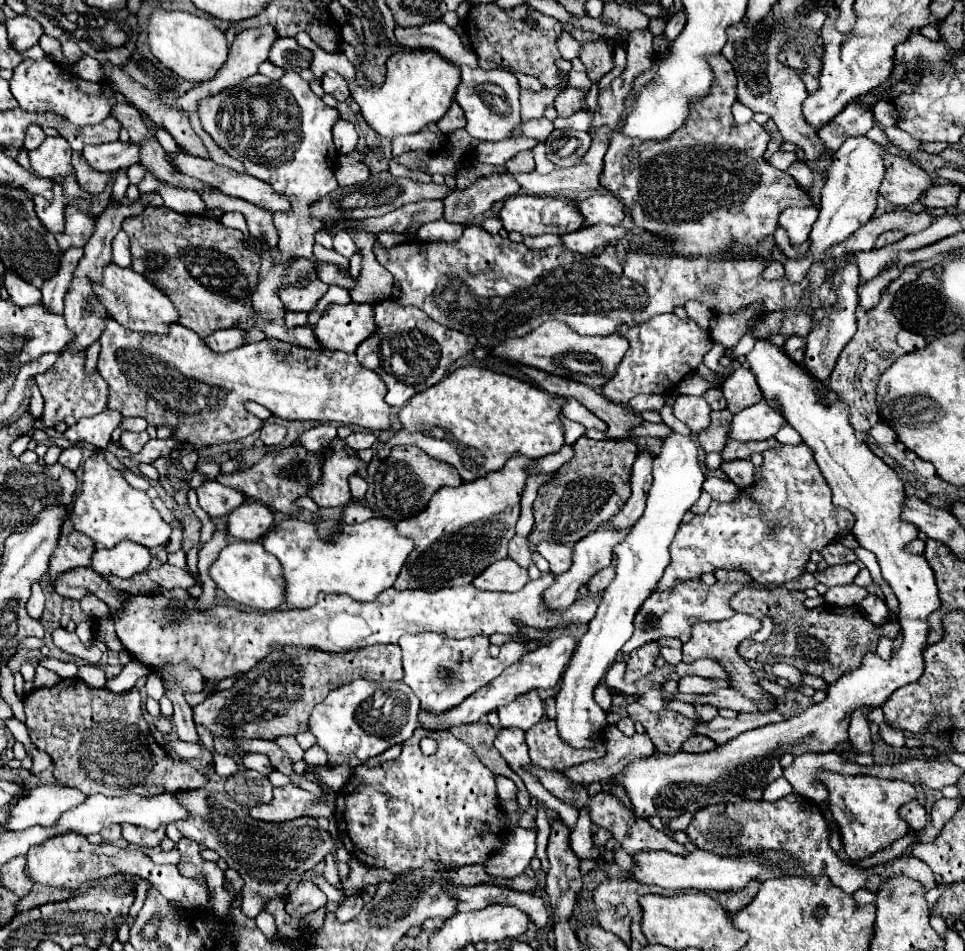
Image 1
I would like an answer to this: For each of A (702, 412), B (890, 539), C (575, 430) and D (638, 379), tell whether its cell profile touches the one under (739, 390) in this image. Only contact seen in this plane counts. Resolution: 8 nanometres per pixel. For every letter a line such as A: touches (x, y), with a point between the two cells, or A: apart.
A: apart
B: touches (756, 383)
C: apart
D: apart

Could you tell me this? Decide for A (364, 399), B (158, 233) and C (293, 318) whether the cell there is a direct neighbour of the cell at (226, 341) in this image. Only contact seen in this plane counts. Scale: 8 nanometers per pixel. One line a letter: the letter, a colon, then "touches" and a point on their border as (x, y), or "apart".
A: touches (221, 351)
B: touches (223, 329)
C: apart

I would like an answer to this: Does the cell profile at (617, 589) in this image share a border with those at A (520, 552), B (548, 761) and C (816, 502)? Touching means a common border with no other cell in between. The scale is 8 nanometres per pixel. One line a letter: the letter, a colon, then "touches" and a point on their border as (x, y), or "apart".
A: apart
B: touches (572, 744)
C: touches (670, 556)

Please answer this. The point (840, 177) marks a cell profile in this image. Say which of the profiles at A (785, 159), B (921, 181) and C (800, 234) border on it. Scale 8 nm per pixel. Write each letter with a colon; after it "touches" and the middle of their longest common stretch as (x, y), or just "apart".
A: apart
B: touches (884, 168)
C: touches (814, 222)

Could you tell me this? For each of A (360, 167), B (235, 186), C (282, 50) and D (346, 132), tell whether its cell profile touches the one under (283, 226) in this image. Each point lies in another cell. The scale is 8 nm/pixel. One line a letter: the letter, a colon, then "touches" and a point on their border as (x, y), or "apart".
A: touches (334, 171)
B: touches (276, 191)
C: touches (293, 71)
D: touches (332, 136)

